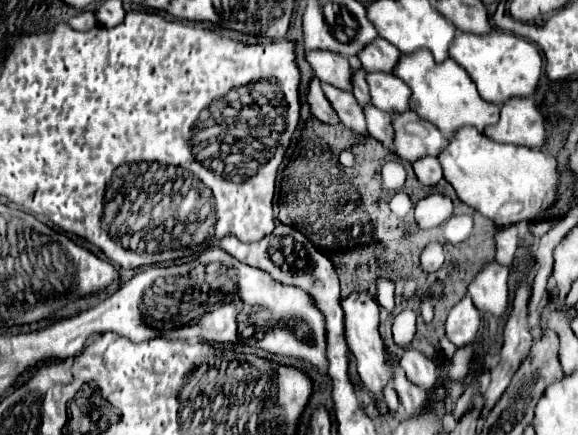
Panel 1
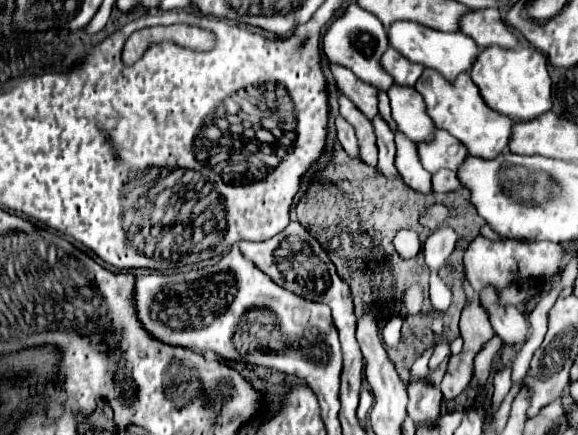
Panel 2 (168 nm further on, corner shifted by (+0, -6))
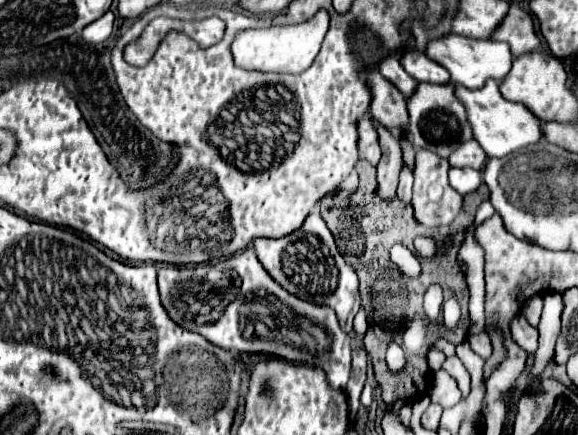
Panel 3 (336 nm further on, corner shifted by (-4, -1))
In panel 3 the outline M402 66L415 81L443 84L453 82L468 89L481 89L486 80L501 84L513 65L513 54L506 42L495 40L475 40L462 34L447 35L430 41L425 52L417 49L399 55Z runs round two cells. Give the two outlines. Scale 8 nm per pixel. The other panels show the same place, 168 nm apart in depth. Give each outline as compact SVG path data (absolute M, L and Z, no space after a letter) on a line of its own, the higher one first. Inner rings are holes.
M462 34L447 35L442 39L430 41L425 49L426 55L442 65L451 76L451 82L468 89L481 89L486 80L501 84L513 65L513 54L506 42L495 40L475 40Z
M415 49L399 55L399 59L405 71L414 77L415 81L435 84L451 82L450 73L437 61L430 59L426 52Z

